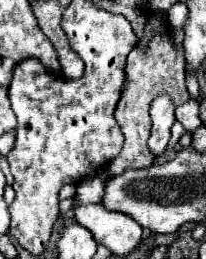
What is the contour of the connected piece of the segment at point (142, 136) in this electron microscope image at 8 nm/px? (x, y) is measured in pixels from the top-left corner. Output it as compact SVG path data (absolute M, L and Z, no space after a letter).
M168 31L164 33L156 33L152 37L152 41L148 43L148 49L142 51L140 47L134 47L128 55L128 65L126 65L126 83L122 89L122 99L116 107L116 121L124 133L124 147L118 153L118 157L114 157L110 161L110 175L122 173L126 167L130 169L146 169L154 163L154 153L148 147L148 137L150 137L150 129L152 129L152 121L150 121L150 103L158 97L158 93L170 93L174 103L180 105L186 99L190 99L190 93L186 89L186 61L182 57L180 51L174 49L174 45L170 43L170 35Z

